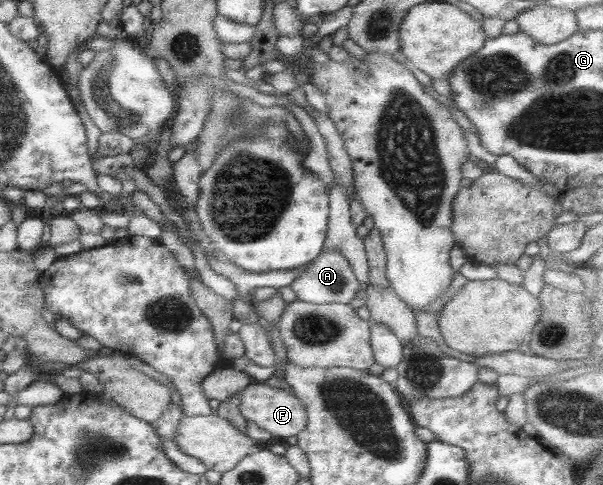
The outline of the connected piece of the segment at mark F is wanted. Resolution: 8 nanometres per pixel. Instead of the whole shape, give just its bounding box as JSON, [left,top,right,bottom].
[238,381,306,439]

